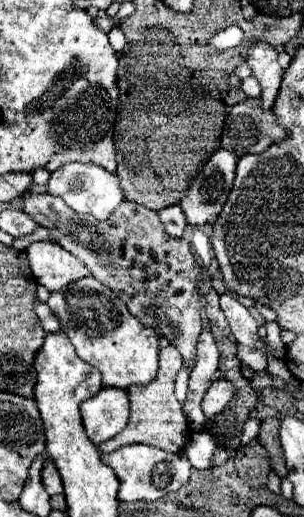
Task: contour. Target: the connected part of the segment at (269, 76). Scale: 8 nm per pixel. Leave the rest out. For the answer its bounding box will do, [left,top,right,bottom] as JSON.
[246,43,282,109]

